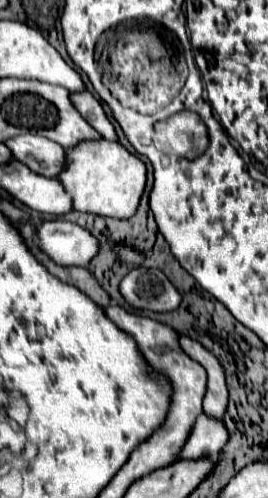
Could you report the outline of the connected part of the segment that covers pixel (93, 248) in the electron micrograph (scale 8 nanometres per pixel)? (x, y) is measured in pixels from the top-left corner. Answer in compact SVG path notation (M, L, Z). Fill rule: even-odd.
M69 221L39 223L39 247L59 265L85 267L99 255L99 239L85 227Z

